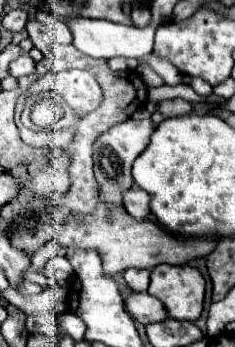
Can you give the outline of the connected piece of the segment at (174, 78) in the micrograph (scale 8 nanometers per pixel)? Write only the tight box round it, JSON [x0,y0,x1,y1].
[140,55,182,85]

